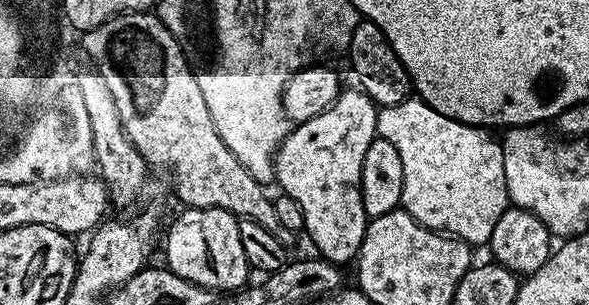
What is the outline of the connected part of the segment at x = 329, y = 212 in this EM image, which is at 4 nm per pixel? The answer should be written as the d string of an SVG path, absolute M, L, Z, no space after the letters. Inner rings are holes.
M343 89L320 116L297 123L274 156L274 177L281 193L290 194L304 212L304 230L310 233L321 257L339 264L353 263L364 240L368 221L362 203L362 165L368 144L378 133L379 107L361 89Z

